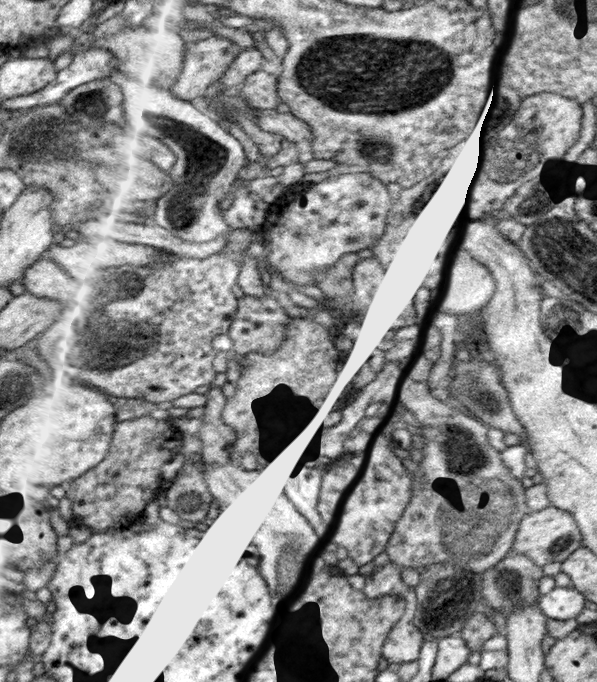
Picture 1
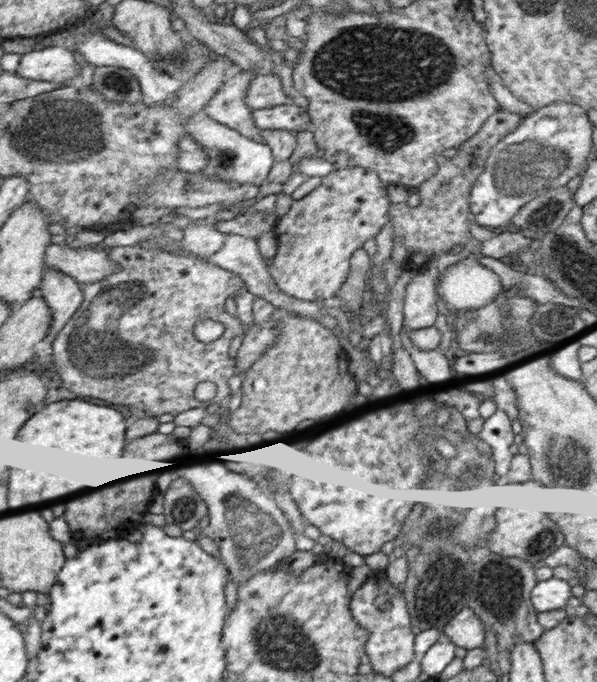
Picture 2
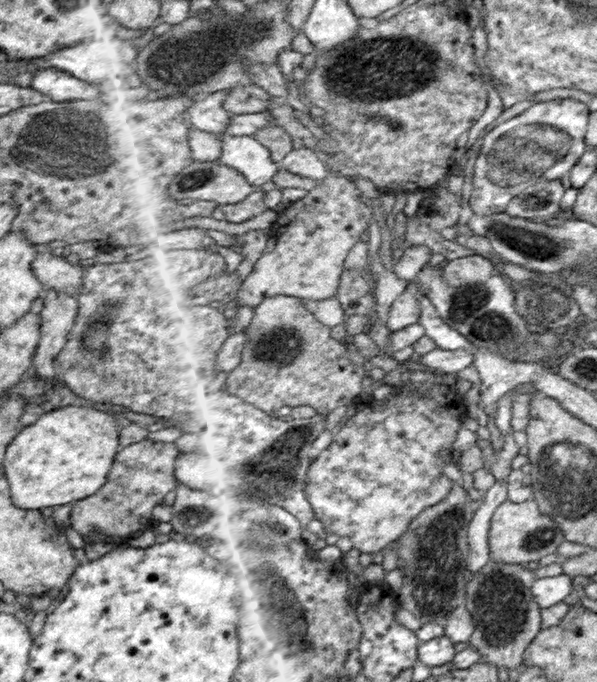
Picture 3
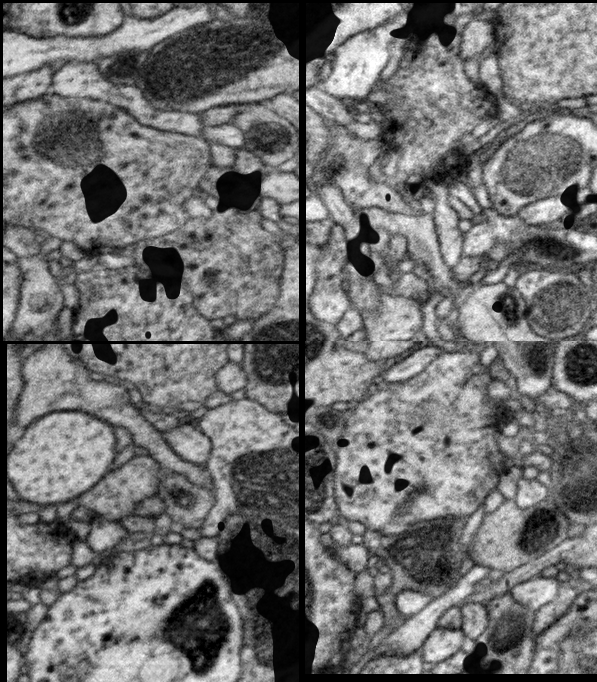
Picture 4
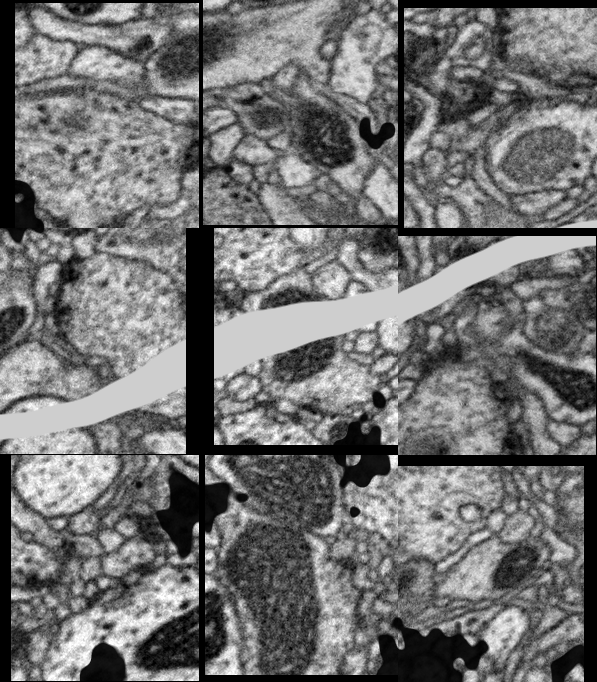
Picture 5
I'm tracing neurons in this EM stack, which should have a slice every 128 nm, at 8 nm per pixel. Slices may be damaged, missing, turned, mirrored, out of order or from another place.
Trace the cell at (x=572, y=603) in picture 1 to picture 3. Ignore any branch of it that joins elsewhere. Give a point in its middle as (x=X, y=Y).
(x=548, y=592)

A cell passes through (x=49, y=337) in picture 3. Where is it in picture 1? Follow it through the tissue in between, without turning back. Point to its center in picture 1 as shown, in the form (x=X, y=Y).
(x=45, y=279)

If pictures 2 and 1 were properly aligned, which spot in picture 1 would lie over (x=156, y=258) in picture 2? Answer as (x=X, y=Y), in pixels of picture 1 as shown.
(x=148, y=246)

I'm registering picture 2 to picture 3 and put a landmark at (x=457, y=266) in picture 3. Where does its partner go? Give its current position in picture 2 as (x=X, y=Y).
(x=464, y=273)

